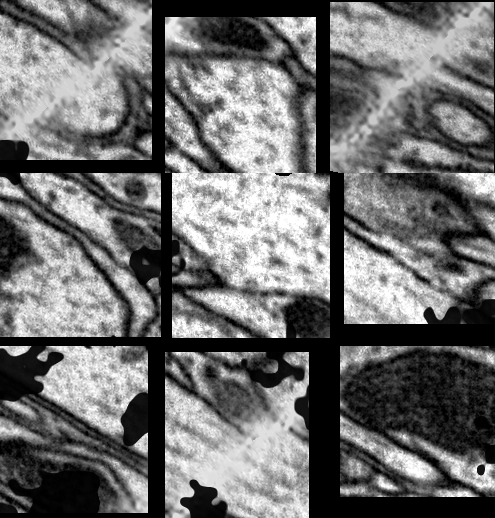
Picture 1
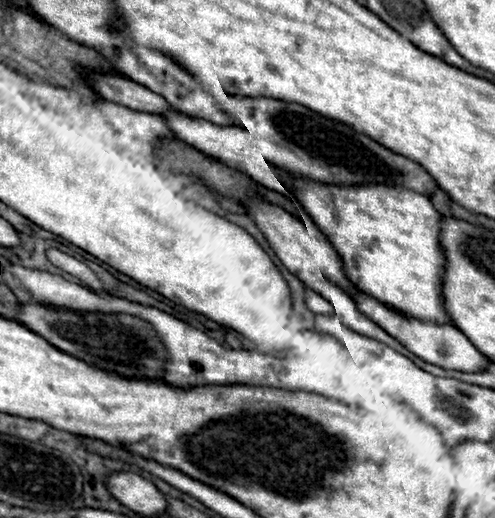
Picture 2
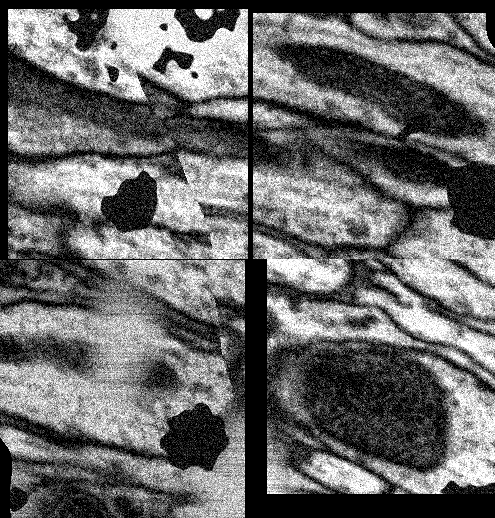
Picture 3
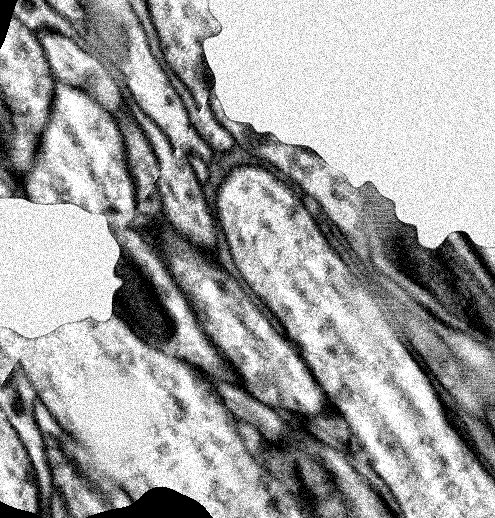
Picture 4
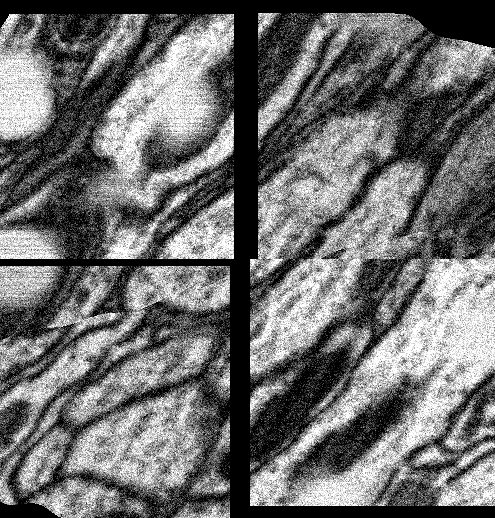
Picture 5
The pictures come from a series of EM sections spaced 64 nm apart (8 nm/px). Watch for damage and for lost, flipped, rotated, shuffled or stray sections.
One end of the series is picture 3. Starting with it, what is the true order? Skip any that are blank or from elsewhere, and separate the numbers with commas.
3, 5, 4, 1, 2

